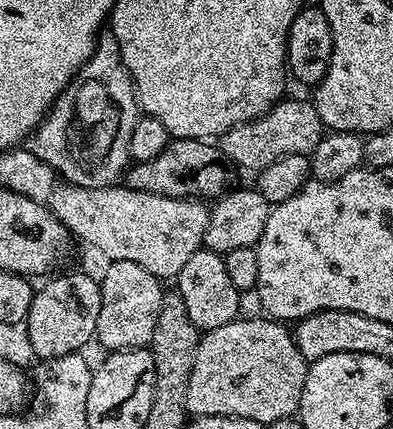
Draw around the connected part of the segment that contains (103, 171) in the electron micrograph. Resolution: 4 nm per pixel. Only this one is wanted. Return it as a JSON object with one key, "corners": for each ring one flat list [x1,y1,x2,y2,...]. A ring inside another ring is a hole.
{"corners":[[110,34,101,35,95,41,91,56,40,121,34,133,36,157,72,184,111,188,129,167,130,134,137,119,136,89,122,62,118,42]]}

